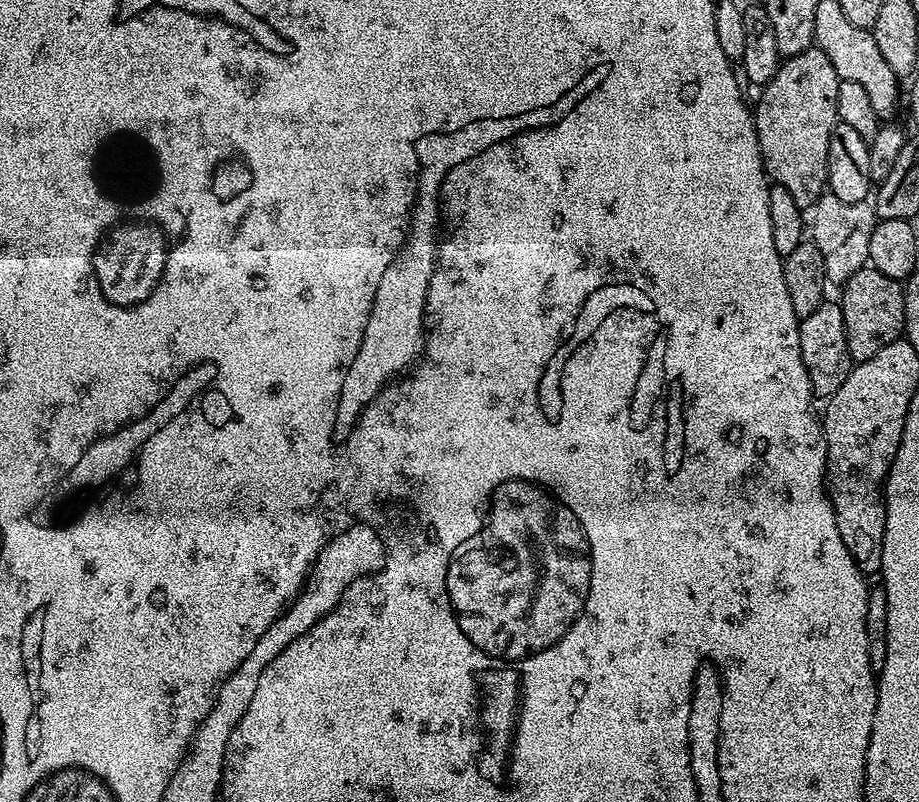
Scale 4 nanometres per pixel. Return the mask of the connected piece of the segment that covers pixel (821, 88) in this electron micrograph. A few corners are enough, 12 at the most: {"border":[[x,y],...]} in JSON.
{"border":[[815,46],[754,104],[772,184],[801,210],[828,187],[841,78]]}

